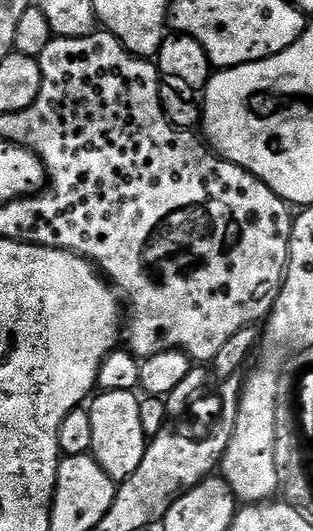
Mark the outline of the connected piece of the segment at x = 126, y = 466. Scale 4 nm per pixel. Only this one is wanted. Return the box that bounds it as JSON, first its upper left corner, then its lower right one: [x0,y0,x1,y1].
[88,390,147,482]

